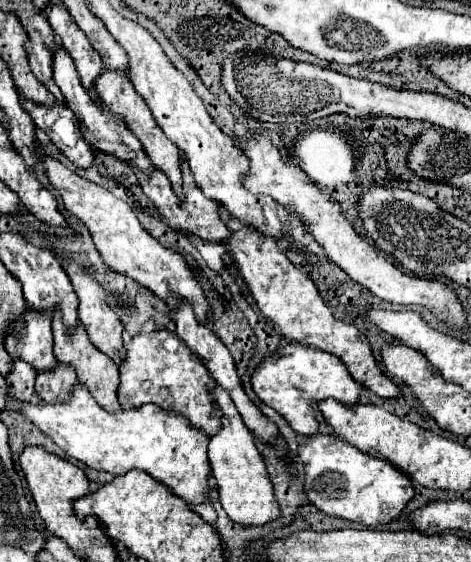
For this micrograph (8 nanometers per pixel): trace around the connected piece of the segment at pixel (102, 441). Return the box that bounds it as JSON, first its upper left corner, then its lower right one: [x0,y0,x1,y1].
[18,385,212,505]

